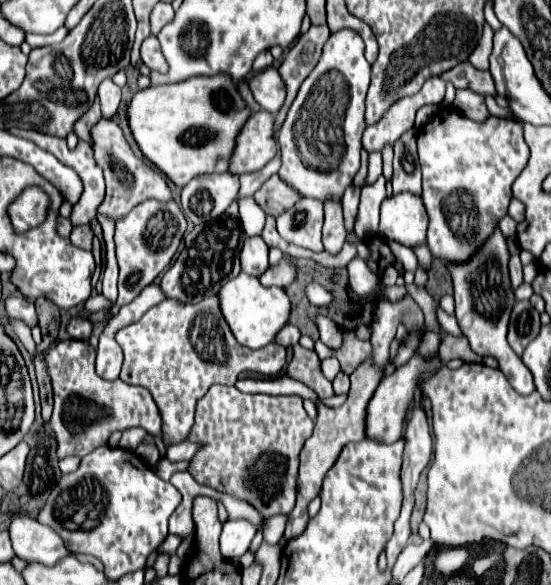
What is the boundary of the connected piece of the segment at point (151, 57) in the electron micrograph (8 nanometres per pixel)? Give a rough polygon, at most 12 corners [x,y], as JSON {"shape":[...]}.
{"shape":[[156,35],[144,39],[142,63],[150,69],[168,71],[160,55]]}

